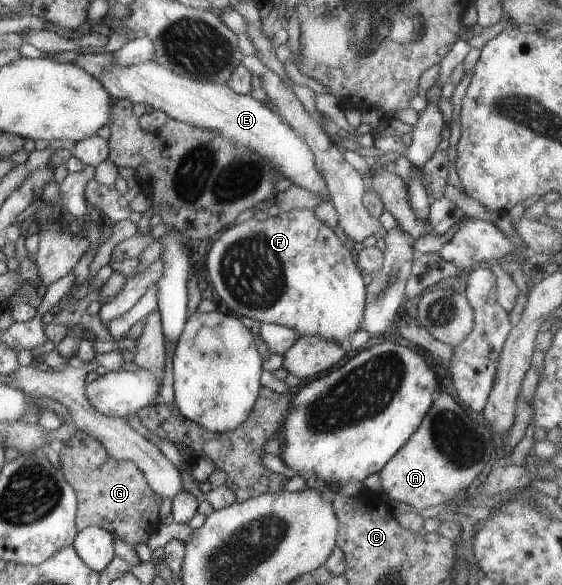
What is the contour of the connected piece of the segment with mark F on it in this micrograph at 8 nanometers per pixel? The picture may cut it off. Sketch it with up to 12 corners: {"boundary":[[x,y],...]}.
{"boundary":[[312,209],[226,227],[209,282],[246,321],[352,350],[367,285]]}

